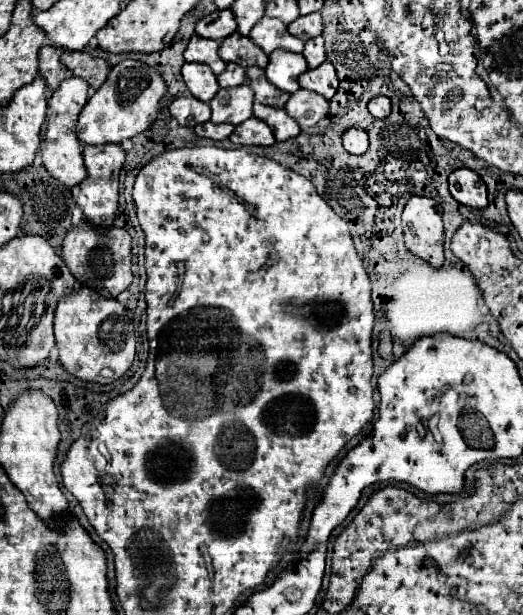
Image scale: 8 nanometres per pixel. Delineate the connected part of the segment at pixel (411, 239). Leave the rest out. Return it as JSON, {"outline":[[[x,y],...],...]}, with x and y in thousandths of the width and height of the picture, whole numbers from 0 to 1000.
{"outline":[[[788,317],[769,343],[776,405],[826,434],[849,428],[849,369],[841,333],[807,317]]]}

